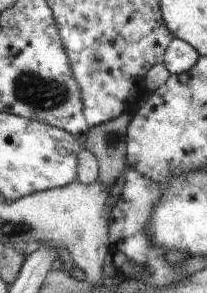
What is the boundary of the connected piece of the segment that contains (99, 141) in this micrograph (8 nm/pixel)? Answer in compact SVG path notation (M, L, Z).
M121 113L119 117L90 127L86 148L97 157L98 181L112 187L123 169L128 166L126 156L126 129L133 114Z

